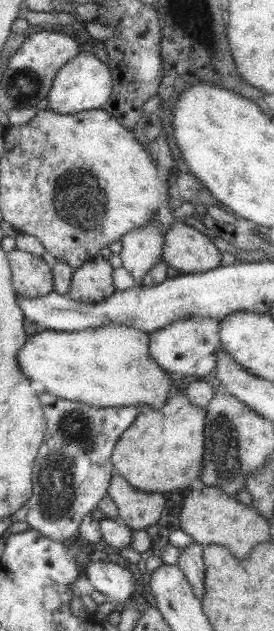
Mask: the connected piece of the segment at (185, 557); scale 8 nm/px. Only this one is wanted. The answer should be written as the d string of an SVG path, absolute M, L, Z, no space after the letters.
M190 544L188 548L180 549L178 562L175 564L184 572L184 576L188 578L194 594L198 600L204 598L204 580L205 580L205 564L203 562L203 550L205 546L202 544Z

